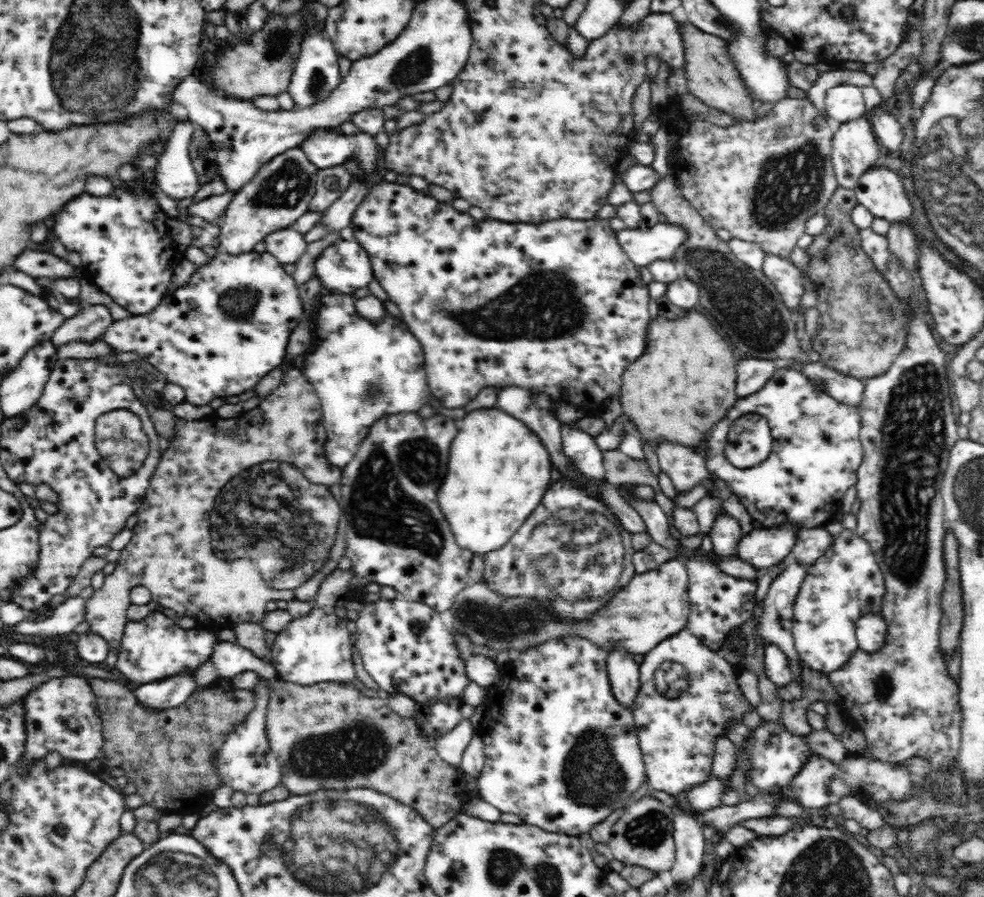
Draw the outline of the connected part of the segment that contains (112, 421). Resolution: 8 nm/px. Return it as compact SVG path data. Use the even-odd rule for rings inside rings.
M118 409L101 414L95 423L95 446L106 465L121 478L132 476L144 466L150 454L147 435L137 414L126 409Z

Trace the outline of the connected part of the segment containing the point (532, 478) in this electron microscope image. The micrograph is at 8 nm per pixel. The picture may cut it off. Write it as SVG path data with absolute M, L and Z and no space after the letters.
M497 408L464 416L450 446L446 479L438 490L455 541L474 555L502 548L540 504L552 482L552 469L550 454L524 422Z

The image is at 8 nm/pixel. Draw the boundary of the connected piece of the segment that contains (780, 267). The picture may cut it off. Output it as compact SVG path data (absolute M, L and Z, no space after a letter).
M767 254L762 271L770 279L770 283L776 287L776 292L782 297L786 308L792 313L804 314L805 308L800 307L802 297L805 296L802 275L794 263L785 258Z

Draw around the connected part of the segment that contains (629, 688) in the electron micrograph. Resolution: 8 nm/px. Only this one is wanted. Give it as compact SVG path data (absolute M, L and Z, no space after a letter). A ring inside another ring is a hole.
M612 647L607 653L607 671L614 698L632 710L640 686L638 664L624 647Z

